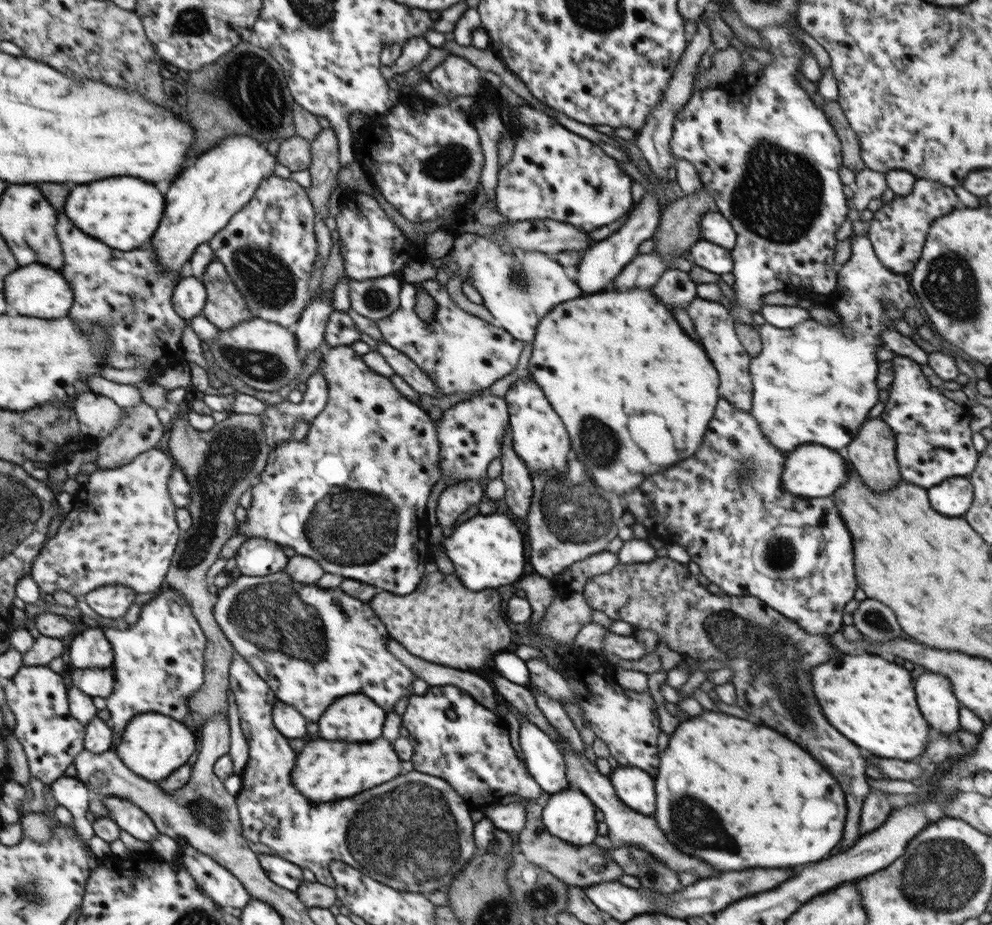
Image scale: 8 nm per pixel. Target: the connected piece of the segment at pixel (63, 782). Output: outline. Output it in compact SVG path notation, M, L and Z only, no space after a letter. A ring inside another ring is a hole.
M64 774L49 785L52 794L56 797L58 804L64 806L74 817L75 832L78 837L86 843L95 835L93 827L86 819L88 814L88 802L90 792L85 783L77 777L68 777Z

